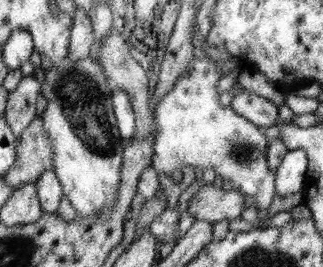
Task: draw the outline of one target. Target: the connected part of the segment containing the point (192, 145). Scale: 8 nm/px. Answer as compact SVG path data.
M196 57L189 64L187 70L179 76L174 87L166 92L154 108L154 126L156 134L153 140L153 154L151 166L155 169L156 175L171 178L174 183L178 183L183 177L183 170L191 166L197 174L205 170L214 170L222 180L232 182L233 189L244 194L249 203L258 210L257 226L265 224L266 228L271 226L271 219L267 218L267 208L276 194L276 173L268 163L268 144L271 139L265 136L265 129L257 126L256 123L249 122L244 115L237 114L231 106L222 106L219 101L219 90L217 82L221 80L221 67L217 61L211 59L201 59Z

